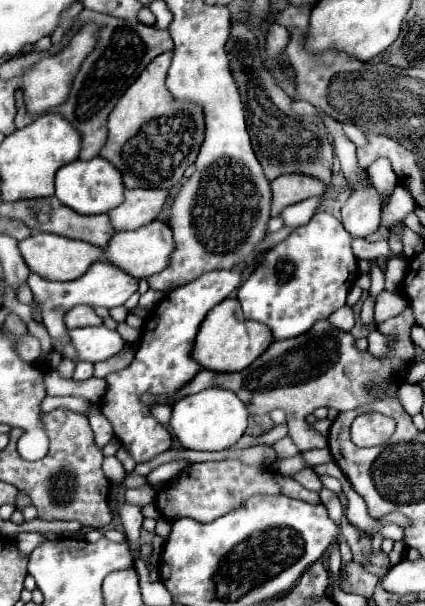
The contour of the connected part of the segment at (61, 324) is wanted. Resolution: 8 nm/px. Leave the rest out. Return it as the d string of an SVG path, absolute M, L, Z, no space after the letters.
M95 262L81 278L77 280L69 280L69 282L49 282L43 280L37 274L29 274L29 288L33 292L35 302L39 304L41 312L43 312L43 324L49 332L51 338L55 340L69 340L67 338L67 326L65 326L65 314L79 304L85 306L101 306L101 308L115 308L115 306L123 306L127 302L127 298L137 290L137 280L125 276L125 272L117 270L115 266L109 266L105 262Z

